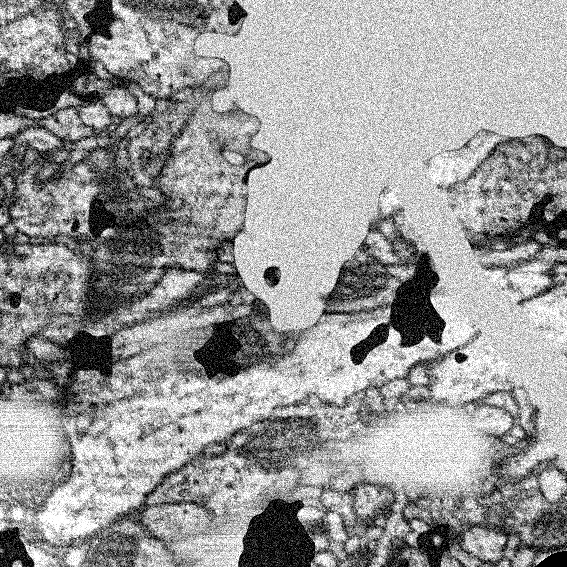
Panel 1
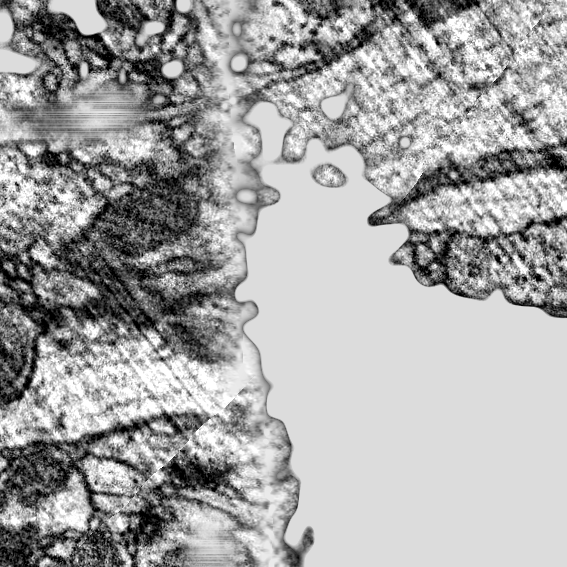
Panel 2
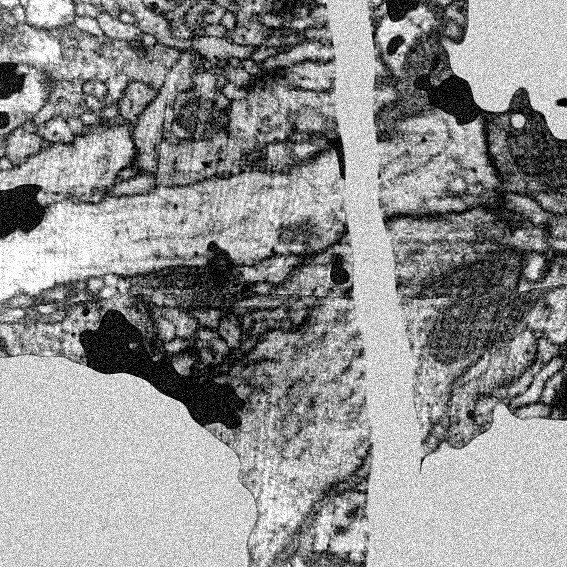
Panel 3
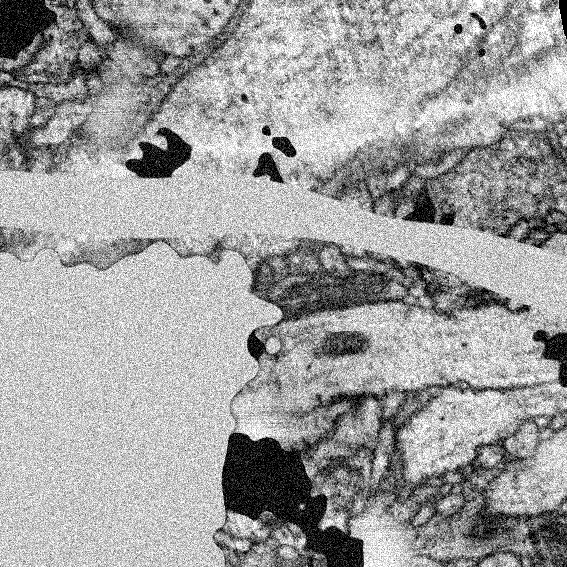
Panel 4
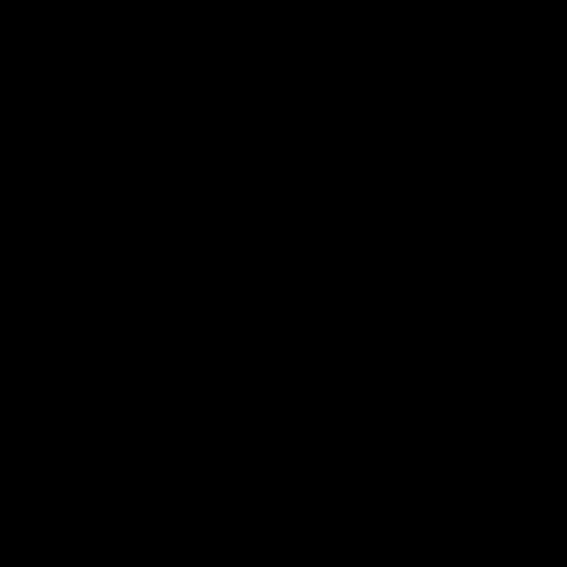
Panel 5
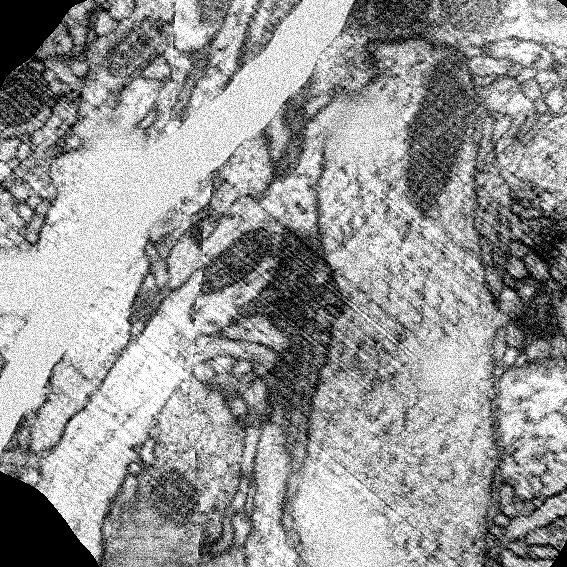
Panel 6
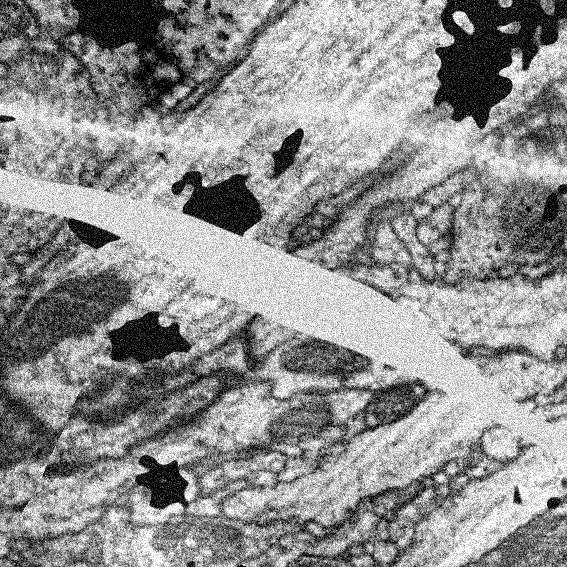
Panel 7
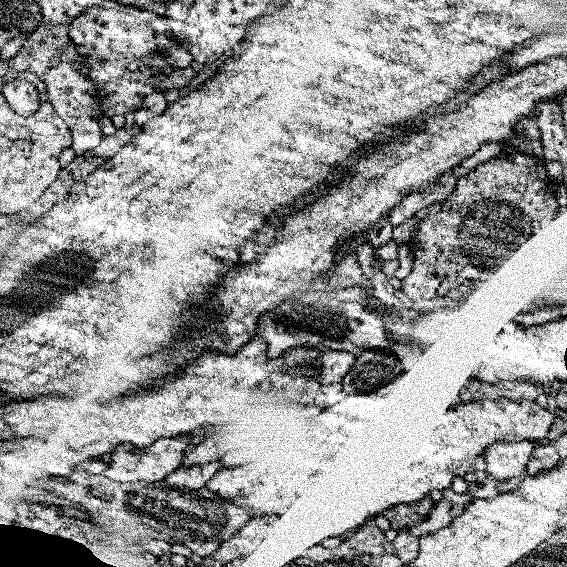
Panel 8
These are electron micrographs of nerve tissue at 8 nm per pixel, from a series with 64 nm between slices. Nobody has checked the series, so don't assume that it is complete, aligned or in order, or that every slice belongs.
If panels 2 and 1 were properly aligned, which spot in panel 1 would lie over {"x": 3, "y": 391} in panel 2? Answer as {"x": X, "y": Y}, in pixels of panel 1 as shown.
{"x": 57, "y": 479}

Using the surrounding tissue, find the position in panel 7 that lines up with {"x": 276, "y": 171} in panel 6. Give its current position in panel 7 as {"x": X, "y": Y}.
{"x": 230, "y": 390}

